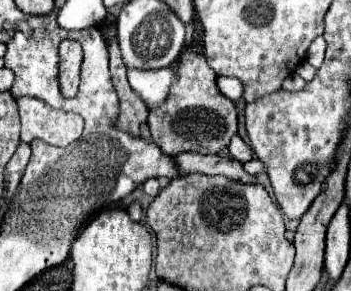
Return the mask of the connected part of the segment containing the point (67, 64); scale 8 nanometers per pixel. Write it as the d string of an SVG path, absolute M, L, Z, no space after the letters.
M62 41L60 45L60 73L76 73L80 69L80 57L82 49L76 41Z

